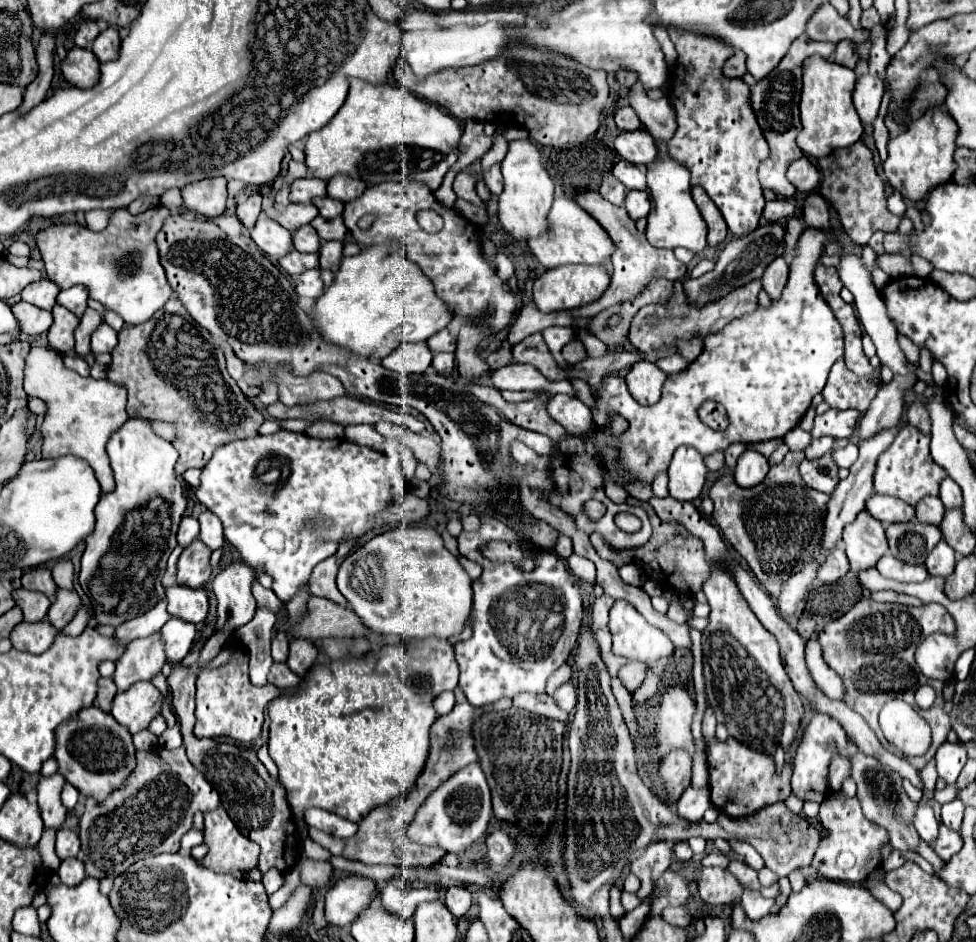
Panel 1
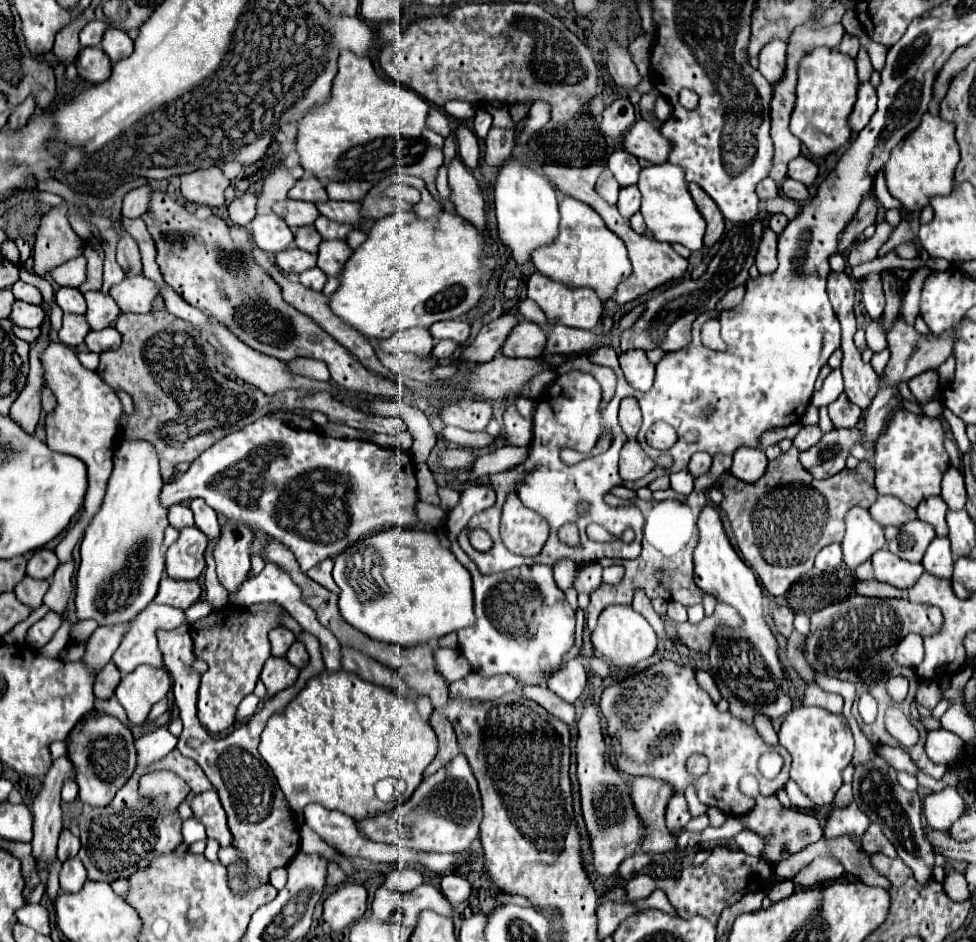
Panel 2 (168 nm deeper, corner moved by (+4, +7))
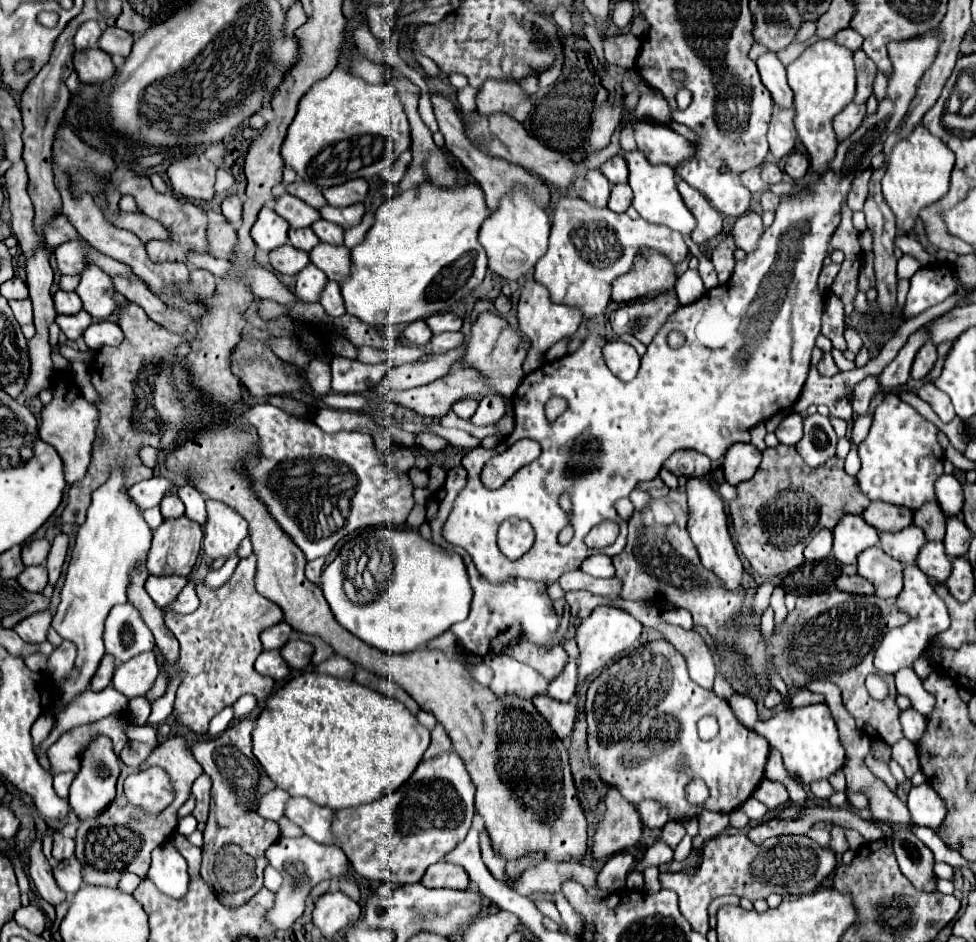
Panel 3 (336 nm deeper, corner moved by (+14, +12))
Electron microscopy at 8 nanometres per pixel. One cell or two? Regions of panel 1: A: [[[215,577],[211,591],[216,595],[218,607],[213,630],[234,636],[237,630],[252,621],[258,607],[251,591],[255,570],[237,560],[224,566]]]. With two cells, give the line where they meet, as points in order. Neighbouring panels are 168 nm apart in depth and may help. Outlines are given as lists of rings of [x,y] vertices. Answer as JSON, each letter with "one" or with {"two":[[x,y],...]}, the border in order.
{"A":"one"}

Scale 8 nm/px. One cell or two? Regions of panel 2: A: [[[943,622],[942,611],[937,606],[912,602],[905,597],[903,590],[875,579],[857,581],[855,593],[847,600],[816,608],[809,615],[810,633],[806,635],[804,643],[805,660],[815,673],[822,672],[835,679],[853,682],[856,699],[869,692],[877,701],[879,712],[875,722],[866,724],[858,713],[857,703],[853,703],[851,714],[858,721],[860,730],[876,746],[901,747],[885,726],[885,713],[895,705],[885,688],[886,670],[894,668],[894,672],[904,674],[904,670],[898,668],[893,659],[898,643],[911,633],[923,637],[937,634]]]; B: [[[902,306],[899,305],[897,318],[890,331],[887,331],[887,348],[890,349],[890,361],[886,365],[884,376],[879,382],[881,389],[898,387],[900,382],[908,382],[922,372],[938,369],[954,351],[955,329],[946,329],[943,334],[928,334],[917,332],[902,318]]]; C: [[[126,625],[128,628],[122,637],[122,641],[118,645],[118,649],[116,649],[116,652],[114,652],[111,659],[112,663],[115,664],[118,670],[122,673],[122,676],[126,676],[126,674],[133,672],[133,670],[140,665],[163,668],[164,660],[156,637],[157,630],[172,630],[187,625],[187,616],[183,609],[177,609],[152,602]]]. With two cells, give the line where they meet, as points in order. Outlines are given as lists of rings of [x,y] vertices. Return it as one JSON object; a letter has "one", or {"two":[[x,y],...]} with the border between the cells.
{"A":{"two":[[855,593],[875,597],[905,597]]},"B":"one","C":"one"}

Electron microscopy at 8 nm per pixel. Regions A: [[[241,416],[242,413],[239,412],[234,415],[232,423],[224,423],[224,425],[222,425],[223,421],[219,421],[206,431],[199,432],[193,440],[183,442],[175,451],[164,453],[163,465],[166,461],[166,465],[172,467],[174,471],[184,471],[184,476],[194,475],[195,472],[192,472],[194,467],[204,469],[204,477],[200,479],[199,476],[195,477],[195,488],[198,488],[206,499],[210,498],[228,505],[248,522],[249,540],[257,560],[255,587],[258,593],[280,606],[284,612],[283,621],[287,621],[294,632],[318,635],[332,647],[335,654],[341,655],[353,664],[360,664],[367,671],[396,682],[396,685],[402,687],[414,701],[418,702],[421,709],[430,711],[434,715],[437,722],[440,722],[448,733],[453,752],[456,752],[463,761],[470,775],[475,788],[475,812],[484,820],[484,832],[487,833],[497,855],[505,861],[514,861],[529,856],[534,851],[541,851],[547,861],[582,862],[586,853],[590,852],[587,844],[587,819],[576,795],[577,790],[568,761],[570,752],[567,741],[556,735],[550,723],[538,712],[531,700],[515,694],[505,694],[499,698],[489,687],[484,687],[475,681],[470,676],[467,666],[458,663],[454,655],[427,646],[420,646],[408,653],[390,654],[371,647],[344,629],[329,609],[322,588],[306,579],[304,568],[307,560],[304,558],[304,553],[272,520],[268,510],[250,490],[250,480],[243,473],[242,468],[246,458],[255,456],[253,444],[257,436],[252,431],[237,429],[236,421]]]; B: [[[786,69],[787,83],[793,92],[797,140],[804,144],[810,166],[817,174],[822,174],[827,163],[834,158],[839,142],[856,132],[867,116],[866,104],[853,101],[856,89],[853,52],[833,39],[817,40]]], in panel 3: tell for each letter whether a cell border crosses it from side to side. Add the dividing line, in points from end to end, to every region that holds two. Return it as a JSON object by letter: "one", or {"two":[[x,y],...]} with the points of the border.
{"A":"one","B":{"two":[[852,100],[831,120],[836,138],[839,141]]}}

